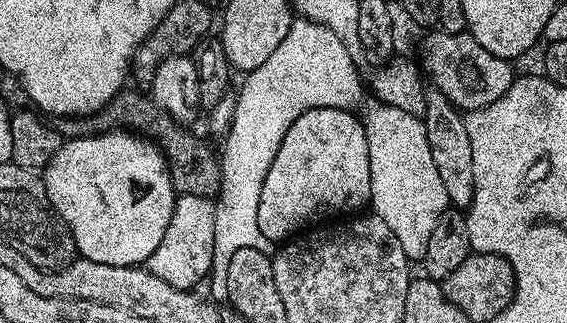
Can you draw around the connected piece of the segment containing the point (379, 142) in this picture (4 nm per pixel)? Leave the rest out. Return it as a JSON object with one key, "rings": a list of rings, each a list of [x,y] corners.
{"rings":[[[301,17],[295,18],[288,29],[288,37],[280,41],[272,57],[243,79],[246,80],[242,88],[236,91],[235,117],[224,136],[226,144],[222,151],[220,147],[222,187],[214,209],[216,241],[208,276],[209,298],[220,304],[229,300],[228,263],[238,249],[260,249],[265,255],[275,250],[275,240],[264,237],[258,224],[264,177],[268,177],[276,149],[280,149],[280,141],[284,141],[284,133],[288,133],[292,121],[317,107],[352,111],[362,120],[368,137],[373,214],[379,215],[384,225],[396,233],[396,241],[400,241],[407,259],[421,261],[428,249],[428,237],[432,237],[432,229],[436,229],[436,221],[451,206],[444,181],[440,181],[440,173],[432,162],[425,122],[413,111],[368,97],[360,69],[352,61],[348,49],[340,45],[340,37],[336,37],[332,29]]]}

